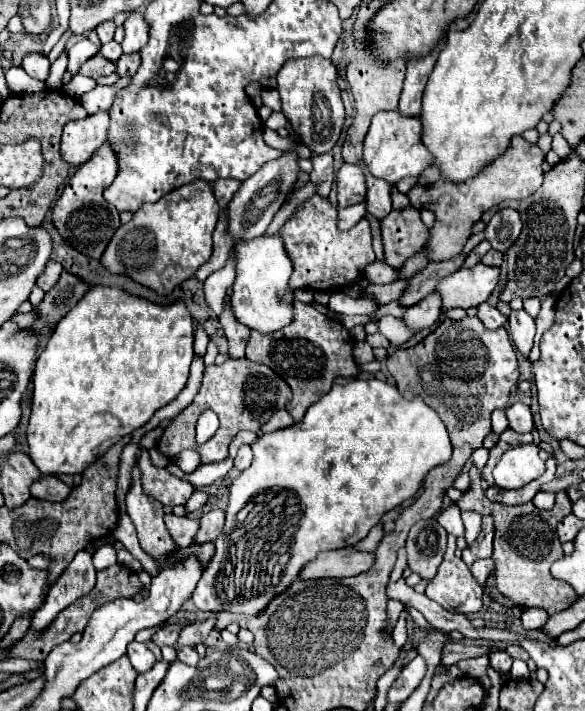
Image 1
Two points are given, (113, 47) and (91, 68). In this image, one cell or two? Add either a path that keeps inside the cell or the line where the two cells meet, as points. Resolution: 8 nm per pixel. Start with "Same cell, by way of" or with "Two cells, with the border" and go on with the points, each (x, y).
Two cells, with the border (99, 52), (102, 53), (102, 55), (104, 55), (106, 59), (109, 59), (110, 61), (113, 61), (116, 64)

